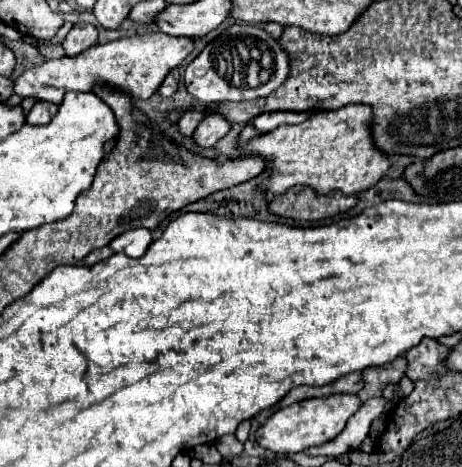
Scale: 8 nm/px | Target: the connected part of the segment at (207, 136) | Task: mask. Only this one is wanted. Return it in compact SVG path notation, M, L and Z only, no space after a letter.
M221 114L205 116L193 132L193 142L199 148L211 148L211 146L215 146L217 140L221 140L229 132L229 128L231 128L231 124Z

